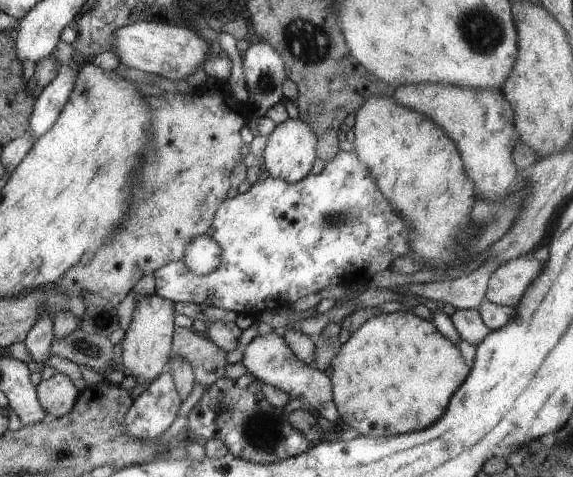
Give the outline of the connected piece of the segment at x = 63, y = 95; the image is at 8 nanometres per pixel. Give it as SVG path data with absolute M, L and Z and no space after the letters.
M60 40L52 52L55 53L61 66L58 75L43 87L34 104L33 113L29 119L29 129L34 142L42 137L58 119L70 97L78 73L70 44Z

